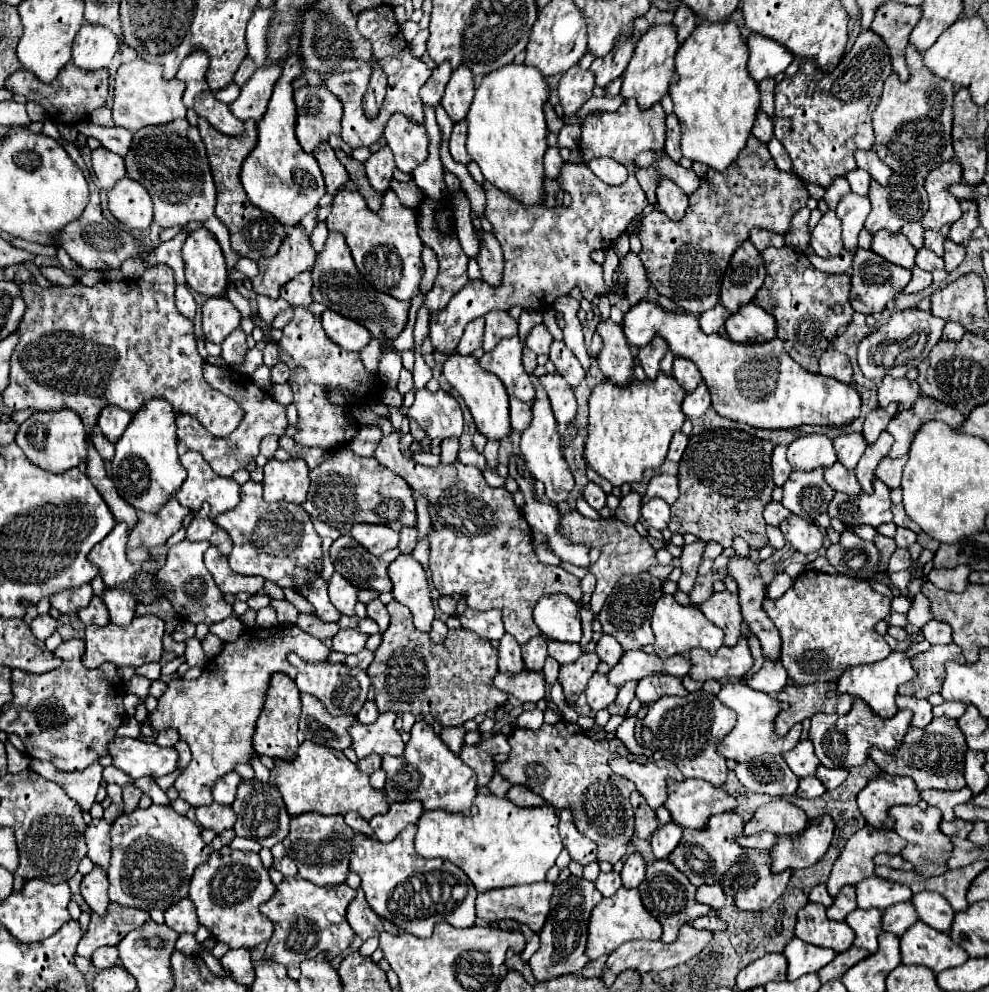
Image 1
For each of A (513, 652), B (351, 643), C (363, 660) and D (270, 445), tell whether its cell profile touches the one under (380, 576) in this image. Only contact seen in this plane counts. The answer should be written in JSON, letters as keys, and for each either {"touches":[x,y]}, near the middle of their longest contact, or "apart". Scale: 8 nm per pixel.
{"A":"apart","B":"apart","C":"apart","D":"apart"}

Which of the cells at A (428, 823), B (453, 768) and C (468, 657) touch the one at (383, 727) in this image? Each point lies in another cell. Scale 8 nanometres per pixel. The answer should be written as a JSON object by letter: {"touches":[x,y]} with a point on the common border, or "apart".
{"A":"apart","B":{"touches":[395,755]},"C":{"touches":[389,711]}}

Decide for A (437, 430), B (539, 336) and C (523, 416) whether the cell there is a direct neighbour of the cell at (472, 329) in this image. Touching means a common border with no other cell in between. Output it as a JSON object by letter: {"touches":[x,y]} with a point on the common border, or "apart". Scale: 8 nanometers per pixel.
{"A":"apart","B":"apart","C":"apart"}

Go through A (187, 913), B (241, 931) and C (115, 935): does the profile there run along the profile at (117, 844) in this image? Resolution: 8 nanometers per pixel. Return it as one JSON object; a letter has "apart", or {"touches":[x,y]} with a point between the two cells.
{"A":{"touches":[176,902]},"B":{"touches":[194,871]},"C":{"touches":[129,906]}}

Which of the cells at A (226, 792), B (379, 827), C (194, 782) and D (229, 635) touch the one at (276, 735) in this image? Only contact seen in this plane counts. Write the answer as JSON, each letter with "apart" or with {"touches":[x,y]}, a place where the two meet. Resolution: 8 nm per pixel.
{"A":"apart","B":"apart","C":{"touches":[263,704]},"D":"apart"}

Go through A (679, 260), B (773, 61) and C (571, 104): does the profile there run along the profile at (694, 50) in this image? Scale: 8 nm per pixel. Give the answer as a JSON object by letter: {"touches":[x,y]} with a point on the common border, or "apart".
{"A":{"touches":[734,159]},"B":{"touches":[746,63]},"C":"apart"}

